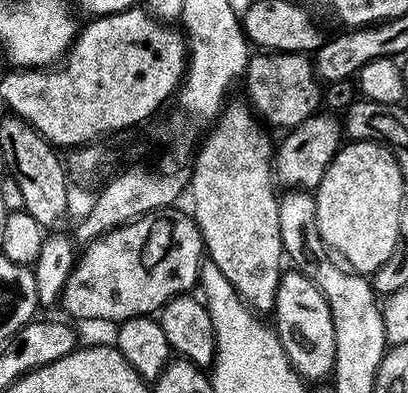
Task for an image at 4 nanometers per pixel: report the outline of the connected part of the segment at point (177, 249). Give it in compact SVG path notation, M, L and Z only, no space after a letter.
M174 206L147 213L86 245L76 259L73 274L63 290L61 308L79 320L100 320L103 324L120 326L131 319L154 317L171 300L194 293L203 275L205 263L203 235L194 215L187 213L186 216L178 210Z

